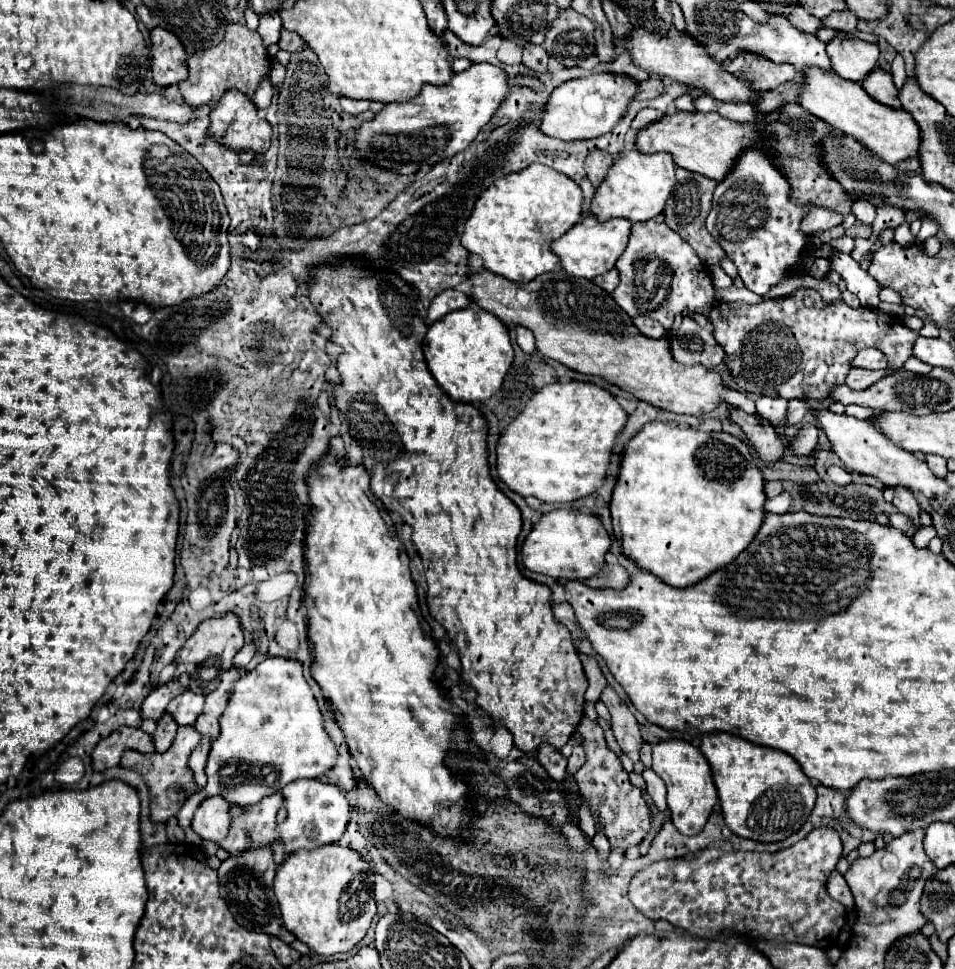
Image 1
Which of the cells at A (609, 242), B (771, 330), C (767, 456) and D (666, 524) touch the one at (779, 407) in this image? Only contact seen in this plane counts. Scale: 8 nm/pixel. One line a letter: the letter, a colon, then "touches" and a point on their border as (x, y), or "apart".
A: apart
B: touches (774, 397)
C: touches (767, 419)
D: apart

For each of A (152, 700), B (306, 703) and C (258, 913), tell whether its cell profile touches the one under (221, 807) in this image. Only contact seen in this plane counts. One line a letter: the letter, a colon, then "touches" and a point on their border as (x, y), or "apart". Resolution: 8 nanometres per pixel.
A: apart
B: touches (222, 797)
C: apart

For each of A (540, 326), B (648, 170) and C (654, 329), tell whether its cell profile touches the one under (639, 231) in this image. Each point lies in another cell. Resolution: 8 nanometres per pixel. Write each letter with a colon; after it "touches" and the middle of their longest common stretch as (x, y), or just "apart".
A: touches (621, 307)
B: touches (649, 219)
C: touches (653, 320)

